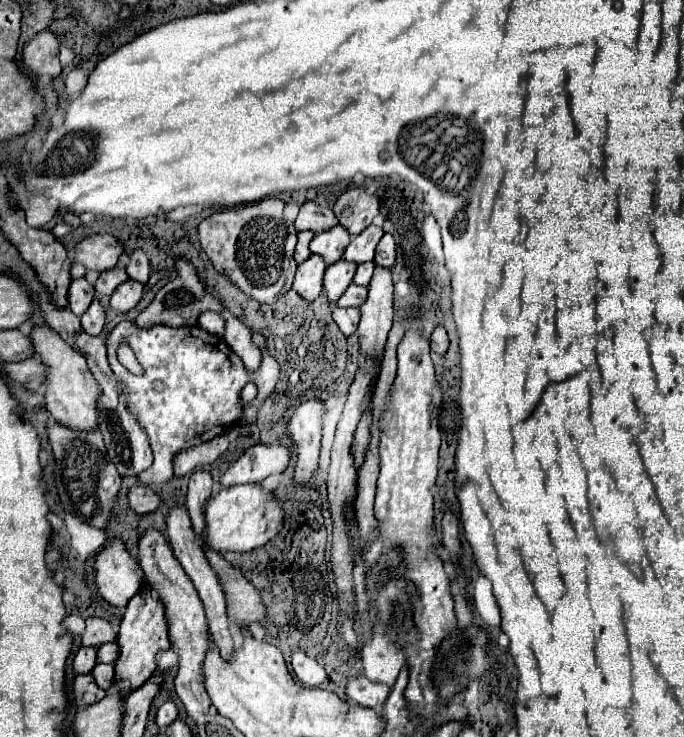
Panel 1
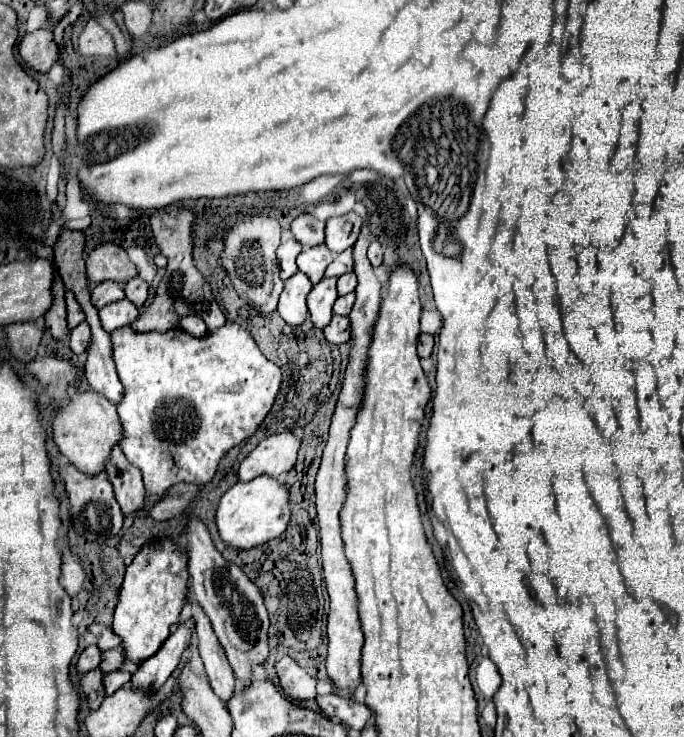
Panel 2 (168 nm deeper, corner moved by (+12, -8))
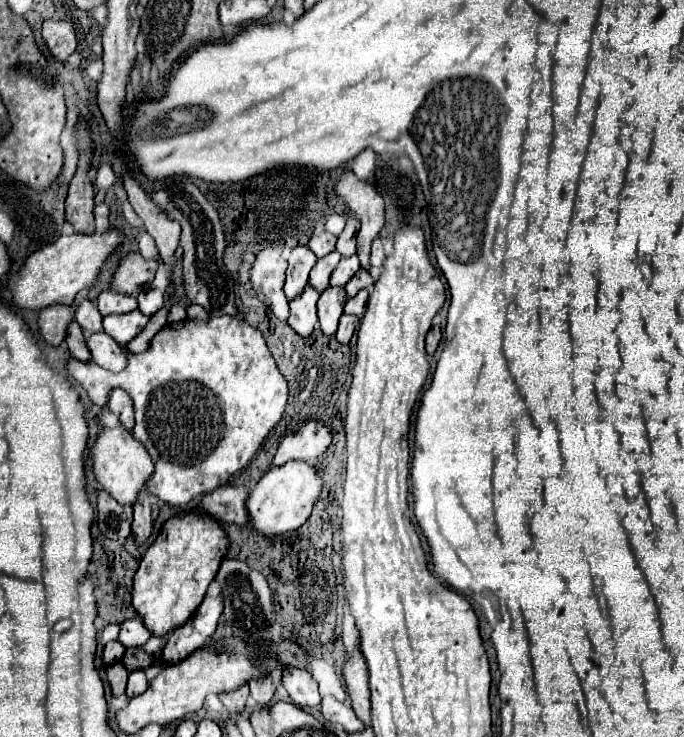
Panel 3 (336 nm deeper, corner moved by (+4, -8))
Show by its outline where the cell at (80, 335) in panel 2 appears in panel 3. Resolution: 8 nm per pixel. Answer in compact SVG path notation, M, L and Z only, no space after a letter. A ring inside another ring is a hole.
M96 332L96 334L88 336L86 344L90 348L92 360L96 364L100 364L102 368L120 372L126 366L126 356L124 356L120 344L116 344L116 340L112 340L106 332Z

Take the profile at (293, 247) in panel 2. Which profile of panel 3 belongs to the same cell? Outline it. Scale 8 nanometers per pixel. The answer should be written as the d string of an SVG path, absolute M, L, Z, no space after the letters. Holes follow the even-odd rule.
M296 246L292 250L286 270L286 284L284 284L284 292L288 300L296 298L304 290L304 286L308 284L308 272L312 270L314 264L316 264L316 254L308 246Z

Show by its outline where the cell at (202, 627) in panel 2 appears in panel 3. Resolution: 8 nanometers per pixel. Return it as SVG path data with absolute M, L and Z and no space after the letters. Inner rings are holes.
M242 684L240 688L236 688L236 690L232 690L232 692L222 692L222 694L220 694L222 704L224 704L230 712L242 710L246 698L248 698L248 684Z

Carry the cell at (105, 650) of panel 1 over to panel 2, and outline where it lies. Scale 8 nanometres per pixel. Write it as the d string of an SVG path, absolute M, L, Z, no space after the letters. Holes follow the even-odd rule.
M120 646L120 648L112 648L112 650L106 650L104 654L102 654L102 664L100 664L100 670L104 672L104 674L108 674L108 672L116 672L116 670L120 670L122 666L124 666L124 648Z

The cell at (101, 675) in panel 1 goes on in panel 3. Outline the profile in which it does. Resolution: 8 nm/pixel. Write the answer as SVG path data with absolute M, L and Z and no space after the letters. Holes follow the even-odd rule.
M134 670L130 676L128 676L128 686L126 686L126 696L132 698L132 696L138 696L138 692L144 692L144 688L148 686L148 680L144 676L142 670Z

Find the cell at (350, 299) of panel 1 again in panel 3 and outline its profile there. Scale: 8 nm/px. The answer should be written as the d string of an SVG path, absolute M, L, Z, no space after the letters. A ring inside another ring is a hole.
M360 290L354 298L348 298L348 302L344 306L344 312L362 316L366 312L366 302L368 302L368 290Z

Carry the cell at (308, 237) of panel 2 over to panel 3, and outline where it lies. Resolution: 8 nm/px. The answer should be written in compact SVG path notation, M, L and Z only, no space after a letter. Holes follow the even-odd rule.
M322 230L322 232L312 234L312 238L310 238L310 242L308 242L308 248L310 248L318 258L322 258L322 256L326 256L326 254L330 254L330 252L334 250L334 244L336 244L336 236L330 234L330 232L326 232L326 230Z

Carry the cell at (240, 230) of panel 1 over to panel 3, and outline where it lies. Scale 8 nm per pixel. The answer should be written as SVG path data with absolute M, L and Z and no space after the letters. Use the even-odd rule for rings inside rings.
M270 244L256 254L256 260L250 268L250 282L256 290L256 296L270 306L278 320L288 318L288 298L284 294L284 272L286 258L284 248L278 244Z

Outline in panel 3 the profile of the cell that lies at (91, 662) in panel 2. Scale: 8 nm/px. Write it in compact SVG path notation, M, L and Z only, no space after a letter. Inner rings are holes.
M108 642L106 646L104 646L104 652L102 652L102 660L104 660L104 664L106 666L110 666L110 664L116 664L116 662L120 662L120 656L124 654L124 646L120 644L120 642Z

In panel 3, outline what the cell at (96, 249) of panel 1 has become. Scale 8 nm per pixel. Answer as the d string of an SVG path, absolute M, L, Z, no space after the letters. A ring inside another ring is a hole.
M130 252L120 260L112 276L112 288L122 294L138 296L148 284L152 284L156 268L156 260L146 260L138 252Z

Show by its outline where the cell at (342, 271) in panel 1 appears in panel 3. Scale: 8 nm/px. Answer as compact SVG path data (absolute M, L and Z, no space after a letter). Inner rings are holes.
M328 286L318 300L318 322L324 334L334 336L338 328L338 318L342 316L342 308L346 302L346 290L342 286Z

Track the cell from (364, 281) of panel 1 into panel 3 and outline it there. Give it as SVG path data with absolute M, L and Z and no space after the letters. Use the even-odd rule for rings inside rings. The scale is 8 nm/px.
M360 270L360 272L356 272L356 276L344 286L346 288L346 294L348 294L348 298L352 298L358 290L362 290L362 288L372 288L372 284L374 284L374 278L372 278L372 274L368 272L368 270Z

